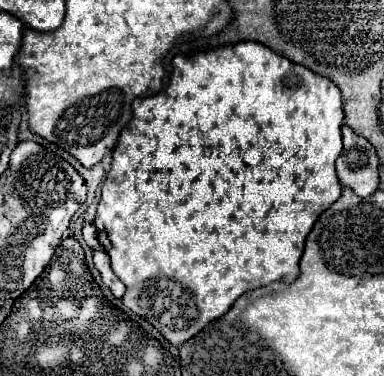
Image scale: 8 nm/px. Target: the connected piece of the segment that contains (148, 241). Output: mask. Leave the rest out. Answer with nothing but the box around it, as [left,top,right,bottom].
[94,42,344,346]

